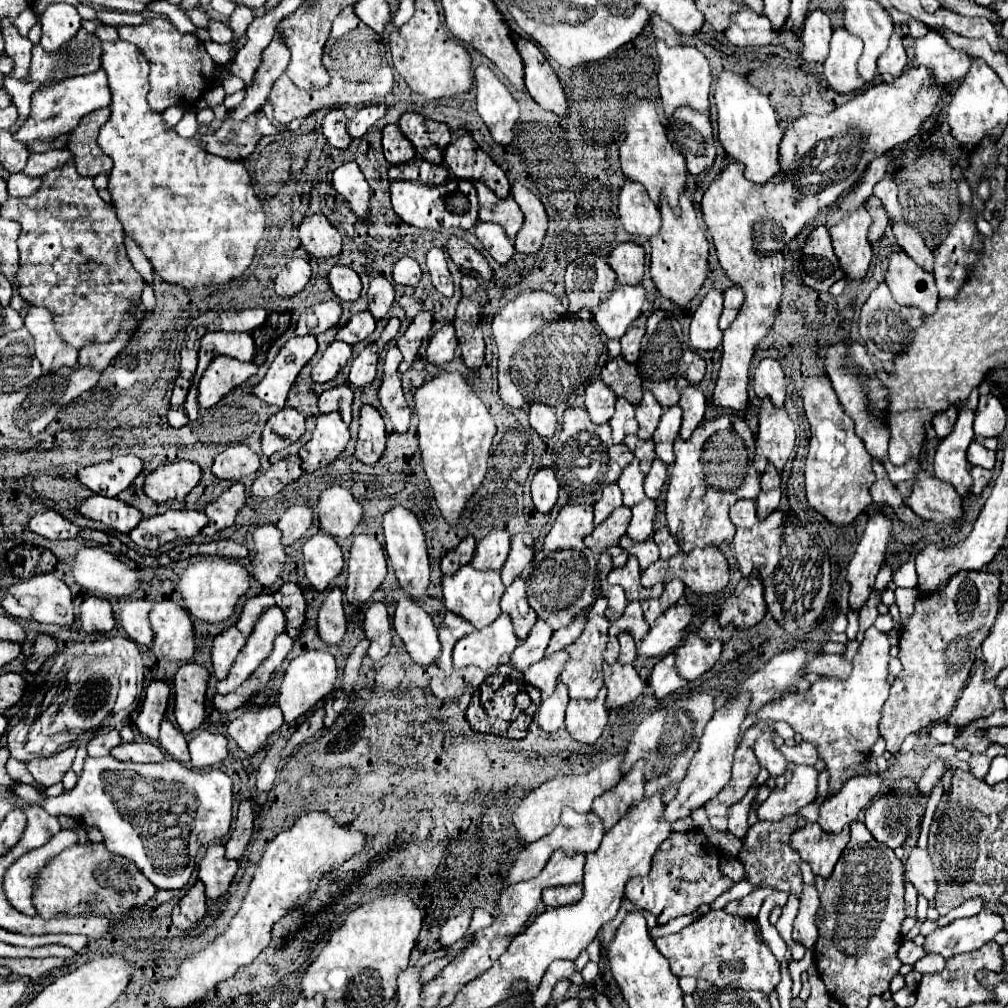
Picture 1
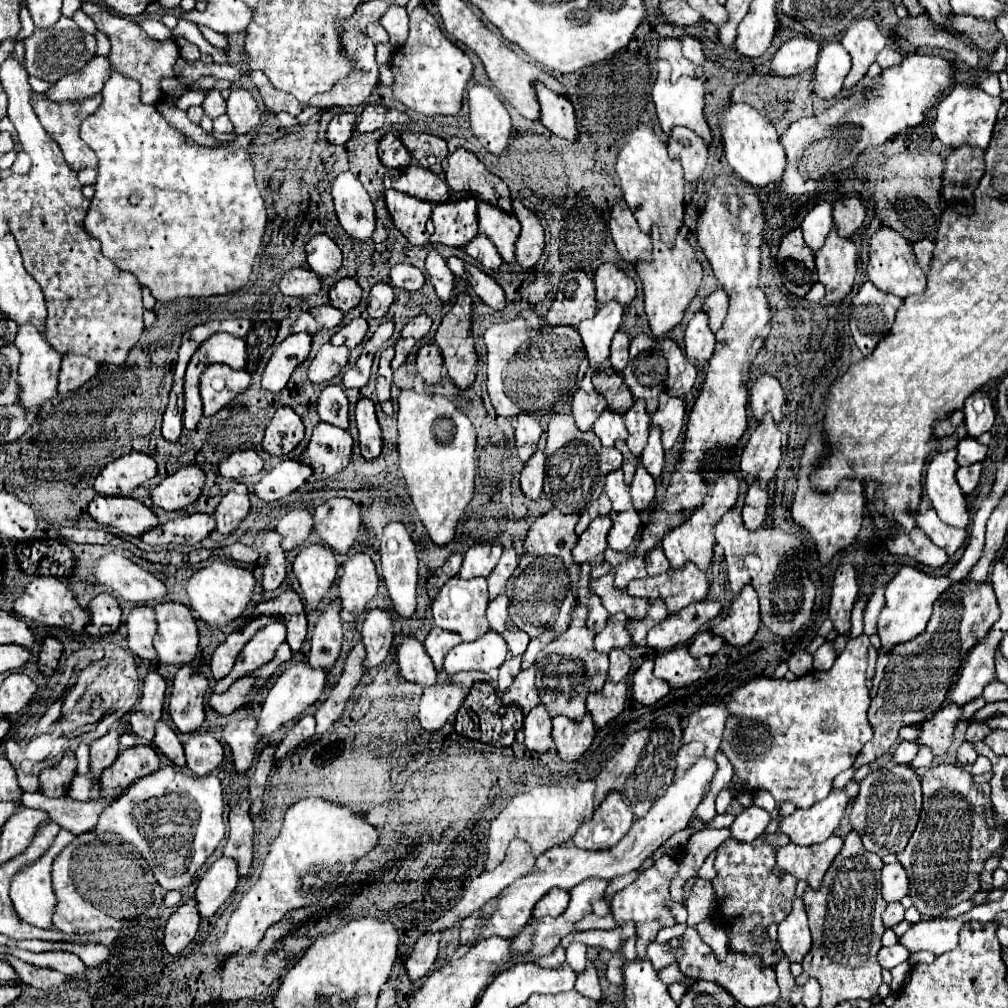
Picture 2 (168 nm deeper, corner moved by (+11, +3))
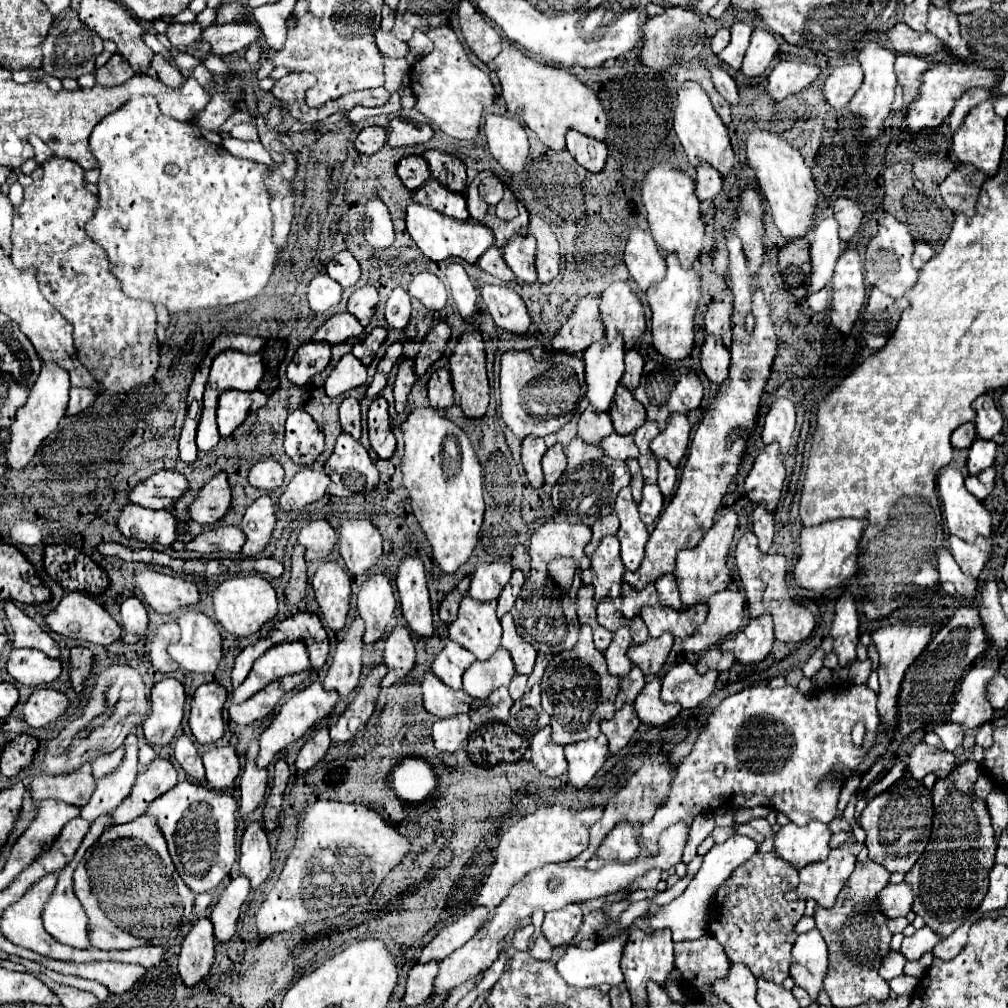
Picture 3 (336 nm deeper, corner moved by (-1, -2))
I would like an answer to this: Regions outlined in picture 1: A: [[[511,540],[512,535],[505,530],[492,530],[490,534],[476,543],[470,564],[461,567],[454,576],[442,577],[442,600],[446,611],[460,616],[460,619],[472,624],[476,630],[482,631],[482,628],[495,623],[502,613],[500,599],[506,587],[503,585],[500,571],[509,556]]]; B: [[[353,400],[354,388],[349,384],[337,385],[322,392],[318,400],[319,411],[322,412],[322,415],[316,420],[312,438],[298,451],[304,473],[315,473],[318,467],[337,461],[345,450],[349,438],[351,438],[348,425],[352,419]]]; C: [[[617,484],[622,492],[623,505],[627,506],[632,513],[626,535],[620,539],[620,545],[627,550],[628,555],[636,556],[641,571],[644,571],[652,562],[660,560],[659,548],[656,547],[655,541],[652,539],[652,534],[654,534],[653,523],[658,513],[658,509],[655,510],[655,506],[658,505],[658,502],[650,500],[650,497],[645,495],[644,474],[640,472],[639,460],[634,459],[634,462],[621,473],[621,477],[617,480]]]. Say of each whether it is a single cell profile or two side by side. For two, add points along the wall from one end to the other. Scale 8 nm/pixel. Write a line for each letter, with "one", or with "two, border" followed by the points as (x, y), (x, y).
A: two, border (470, 563), (476, 569), (499, 571)
B: two, border (322, 414), (335, 412), (348, 424)
C: two, border (626, 534), (632, 541), (642, 541), (651, 537)

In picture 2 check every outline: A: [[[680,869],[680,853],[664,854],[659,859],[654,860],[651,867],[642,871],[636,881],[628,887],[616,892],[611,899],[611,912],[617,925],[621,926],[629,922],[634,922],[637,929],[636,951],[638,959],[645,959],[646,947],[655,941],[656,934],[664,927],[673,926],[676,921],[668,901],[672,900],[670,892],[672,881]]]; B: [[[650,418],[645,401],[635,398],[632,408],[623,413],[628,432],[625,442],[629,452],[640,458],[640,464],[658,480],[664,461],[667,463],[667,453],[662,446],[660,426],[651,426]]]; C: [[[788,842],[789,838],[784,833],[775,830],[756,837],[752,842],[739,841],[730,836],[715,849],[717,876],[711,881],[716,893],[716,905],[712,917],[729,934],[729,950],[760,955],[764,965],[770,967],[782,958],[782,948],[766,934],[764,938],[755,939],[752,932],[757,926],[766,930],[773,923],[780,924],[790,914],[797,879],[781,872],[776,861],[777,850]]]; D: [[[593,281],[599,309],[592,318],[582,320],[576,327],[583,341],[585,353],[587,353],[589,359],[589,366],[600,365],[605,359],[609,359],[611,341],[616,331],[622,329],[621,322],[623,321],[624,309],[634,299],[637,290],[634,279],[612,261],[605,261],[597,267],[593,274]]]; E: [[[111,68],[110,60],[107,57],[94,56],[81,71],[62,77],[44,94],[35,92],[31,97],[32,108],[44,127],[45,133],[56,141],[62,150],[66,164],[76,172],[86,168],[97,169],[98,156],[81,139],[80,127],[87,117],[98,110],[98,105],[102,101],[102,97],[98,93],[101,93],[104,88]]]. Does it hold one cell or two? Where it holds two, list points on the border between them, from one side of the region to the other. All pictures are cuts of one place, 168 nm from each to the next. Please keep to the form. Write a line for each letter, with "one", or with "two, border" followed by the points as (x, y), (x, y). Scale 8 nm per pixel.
A: one
B: two, border (650, 425), (646, 442), (640, 458)
C: one
D: two, border (599, 304), (607, 300), (616, 299), (625, 306)
E: two, border (42, 95), (56, 102), (80, 100), (95, 94), (97, 95)

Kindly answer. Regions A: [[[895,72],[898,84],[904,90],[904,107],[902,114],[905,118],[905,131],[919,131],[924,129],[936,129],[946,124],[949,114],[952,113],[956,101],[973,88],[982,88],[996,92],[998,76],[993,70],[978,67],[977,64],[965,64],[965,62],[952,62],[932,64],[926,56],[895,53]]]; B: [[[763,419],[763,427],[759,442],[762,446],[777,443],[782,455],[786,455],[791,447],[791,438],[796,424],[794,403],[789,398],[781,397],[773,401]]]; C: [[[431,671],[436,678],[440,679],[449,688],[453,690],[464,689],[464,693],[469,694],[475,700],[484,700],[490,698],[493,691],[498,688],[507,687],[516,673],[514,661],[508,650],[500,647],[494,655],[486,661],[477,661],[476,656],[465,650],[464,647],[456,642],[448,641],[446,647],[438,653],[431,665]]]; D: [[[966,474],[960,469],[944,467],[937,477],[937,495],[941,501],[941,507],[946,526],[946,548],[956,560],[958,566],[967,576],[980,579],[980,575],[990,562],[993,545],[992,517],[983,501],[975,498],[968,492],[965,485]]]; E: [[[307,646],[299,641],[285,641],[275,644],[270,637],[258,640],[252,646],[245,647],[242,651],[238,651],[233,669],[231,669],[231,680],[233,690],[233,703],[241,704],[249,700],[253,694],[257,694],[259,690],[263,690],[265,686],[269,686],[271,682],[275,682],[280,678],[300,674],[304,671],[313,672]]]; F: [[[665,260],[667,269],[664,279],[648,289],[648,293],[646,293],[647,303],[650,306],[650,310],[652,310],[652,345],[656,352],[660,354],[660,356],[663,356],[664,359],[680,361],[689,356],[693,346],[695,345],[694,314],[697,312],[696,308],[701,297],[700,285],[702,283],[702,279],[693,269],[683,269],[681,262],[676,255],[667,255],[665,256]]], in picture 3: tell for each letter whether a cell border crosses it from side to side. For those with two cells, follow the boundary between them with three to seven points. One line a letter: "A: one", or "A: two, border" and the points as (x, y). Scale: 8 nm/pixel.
A: two, border (933, 64), (922, 75), (919, 95), (912, 103), (905, 118)
B: one
C: two, border (477, 661), (462, 674), (463, 688)
D: two, border (948, 535), (952, 534), (969, 542), (973, 542), (980, 535), (991, 538)
E: two, border (274, 645), (251, 666), (247, 676), (234, 689)
F: one

